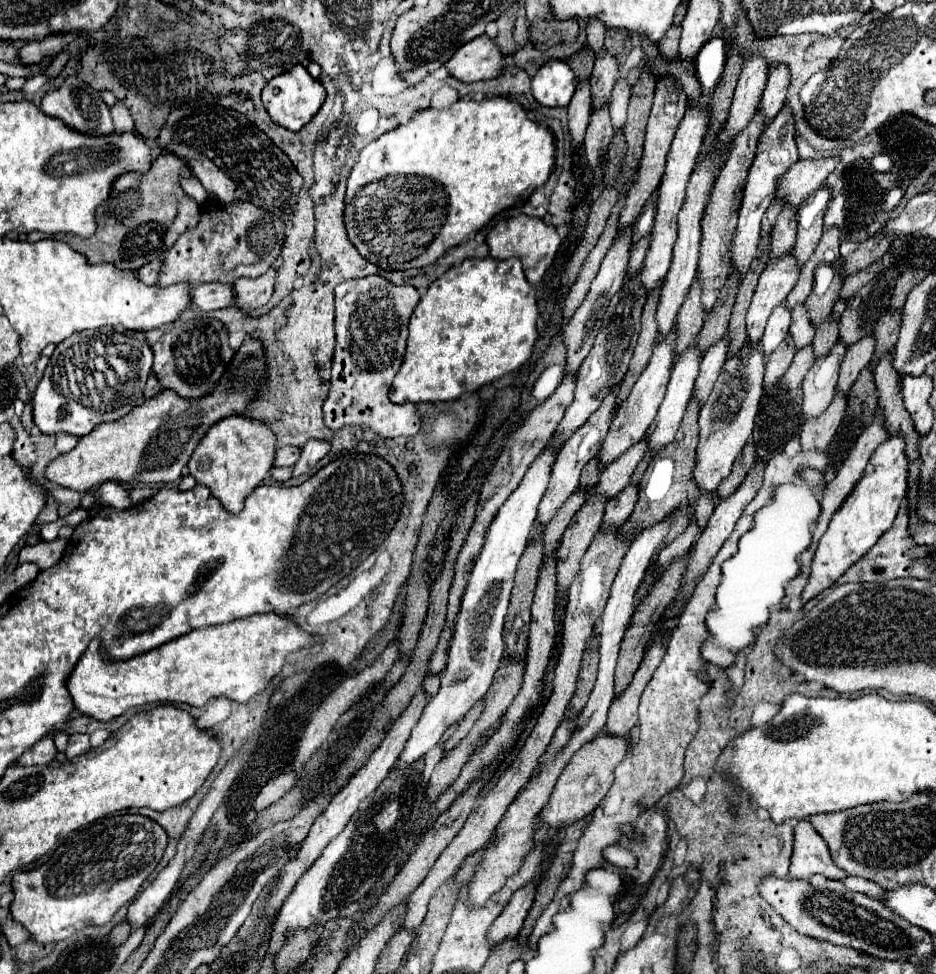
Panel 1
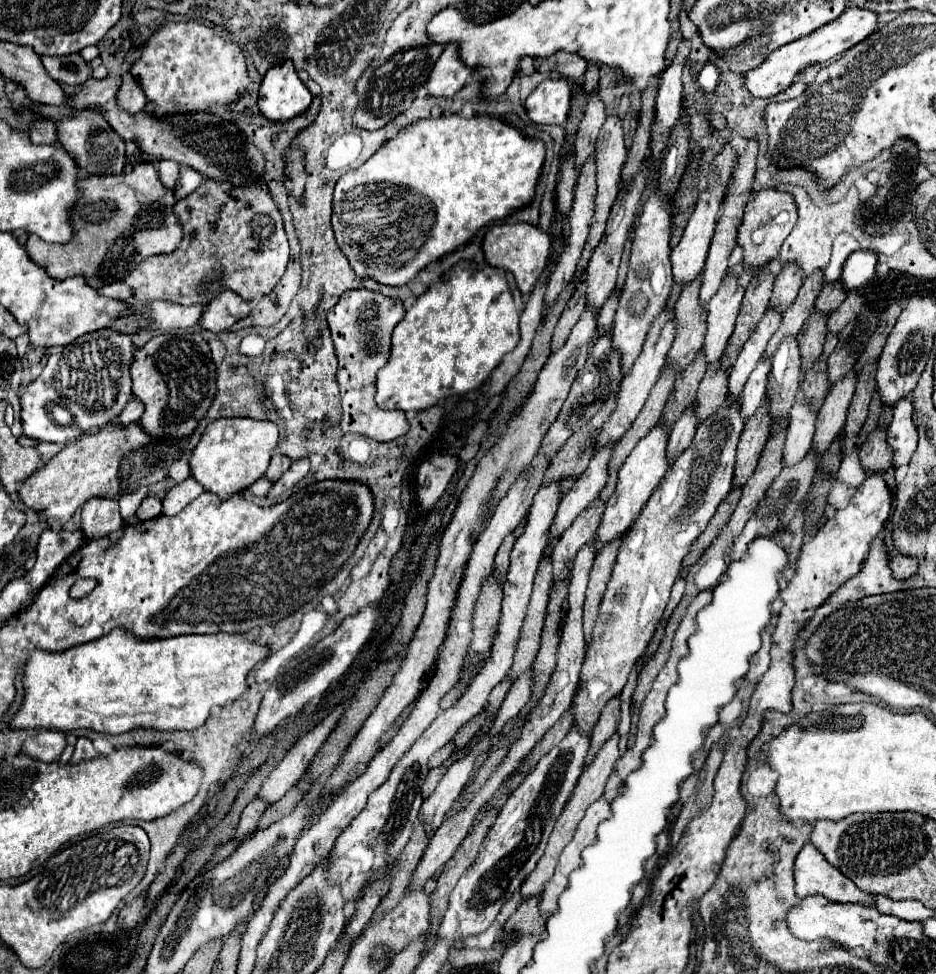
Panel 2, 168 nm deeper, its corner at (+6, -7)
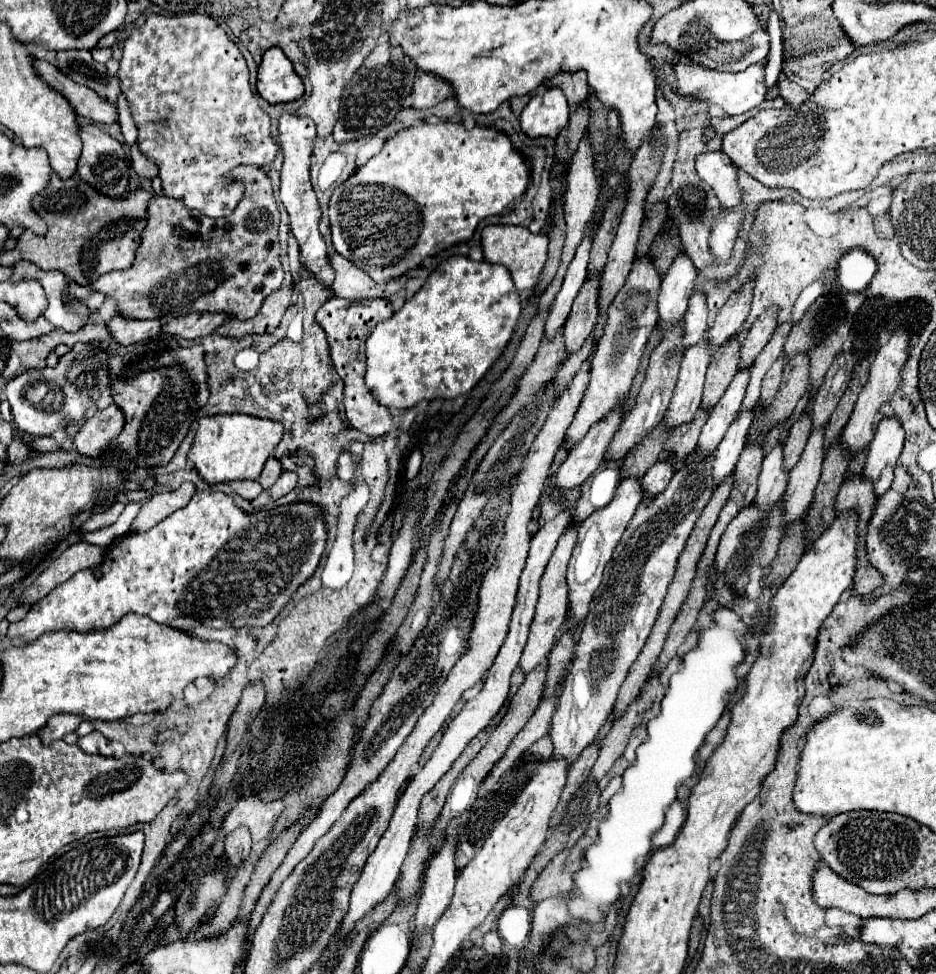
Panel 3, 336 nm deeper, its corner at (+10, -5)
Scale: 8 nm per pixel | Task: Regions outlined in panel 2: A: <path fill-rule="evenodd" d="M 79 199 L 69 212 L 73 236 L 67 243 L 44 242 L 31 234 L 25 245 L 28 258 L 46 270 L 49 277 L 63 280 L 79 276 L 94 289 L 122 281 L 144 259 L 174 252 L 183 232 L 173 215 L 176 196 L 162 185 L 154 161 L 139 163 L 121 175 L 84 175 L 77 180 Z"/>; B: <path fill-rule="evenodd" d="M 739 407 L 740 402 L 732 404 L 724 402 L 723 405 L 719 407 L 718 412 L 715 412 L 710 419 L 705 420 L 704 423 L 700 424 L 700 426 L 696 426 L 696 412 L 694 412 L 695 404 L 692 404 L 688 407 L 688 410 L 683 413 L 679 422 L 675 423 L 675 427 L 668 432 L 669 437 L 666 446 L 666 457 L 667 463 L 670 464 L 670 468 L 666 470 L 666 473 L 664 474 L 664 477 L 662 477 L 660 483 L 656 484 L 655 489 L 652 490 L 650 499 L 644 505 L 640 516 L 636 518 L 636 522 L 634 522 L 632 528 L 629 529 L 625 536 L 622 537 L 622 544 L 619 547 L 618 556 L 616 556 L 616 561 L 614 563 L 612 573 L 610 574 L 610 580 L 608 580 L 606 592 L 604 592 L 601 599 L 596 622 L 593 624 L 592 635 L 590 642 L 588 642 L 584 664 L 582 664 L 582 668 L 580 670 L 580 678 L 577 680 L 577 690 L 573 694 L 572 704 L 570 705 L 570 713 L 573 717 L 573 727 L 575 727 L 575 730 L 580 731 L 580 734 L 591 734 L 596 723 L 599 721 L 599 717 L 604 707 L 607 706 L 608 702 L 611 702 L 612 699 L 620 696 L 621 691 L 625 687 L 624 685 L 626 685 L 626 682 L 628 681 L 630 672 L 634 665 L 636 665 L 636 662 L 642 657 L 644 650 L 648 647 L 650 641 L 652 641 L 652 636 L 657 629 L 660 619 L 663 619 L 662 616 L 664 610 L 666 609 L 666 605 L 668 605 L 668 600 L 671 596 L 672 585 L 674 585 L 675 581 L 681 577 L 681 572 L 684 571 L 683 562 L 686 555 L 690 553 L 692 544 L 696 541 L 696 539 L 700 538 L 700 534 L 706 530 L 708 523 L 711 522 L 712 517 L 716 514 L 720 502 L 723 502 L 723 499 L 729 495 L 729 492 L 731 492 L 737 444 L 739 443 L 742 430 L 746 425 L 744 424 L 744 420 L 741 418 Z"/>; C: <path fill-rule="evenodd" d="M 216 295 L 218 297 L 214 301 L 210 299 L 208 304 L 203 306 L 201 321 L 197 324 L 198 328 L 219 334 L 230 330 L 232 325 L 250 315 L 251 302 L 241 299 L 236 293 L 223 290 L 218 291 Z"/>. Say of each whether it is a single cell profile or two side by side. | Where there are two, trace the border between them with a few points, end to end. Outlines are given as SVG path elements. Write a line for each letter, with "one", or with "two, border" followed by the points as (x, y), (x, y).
A: one
B: two, border (697, 426), (689, 445), (670, 464)
C: one

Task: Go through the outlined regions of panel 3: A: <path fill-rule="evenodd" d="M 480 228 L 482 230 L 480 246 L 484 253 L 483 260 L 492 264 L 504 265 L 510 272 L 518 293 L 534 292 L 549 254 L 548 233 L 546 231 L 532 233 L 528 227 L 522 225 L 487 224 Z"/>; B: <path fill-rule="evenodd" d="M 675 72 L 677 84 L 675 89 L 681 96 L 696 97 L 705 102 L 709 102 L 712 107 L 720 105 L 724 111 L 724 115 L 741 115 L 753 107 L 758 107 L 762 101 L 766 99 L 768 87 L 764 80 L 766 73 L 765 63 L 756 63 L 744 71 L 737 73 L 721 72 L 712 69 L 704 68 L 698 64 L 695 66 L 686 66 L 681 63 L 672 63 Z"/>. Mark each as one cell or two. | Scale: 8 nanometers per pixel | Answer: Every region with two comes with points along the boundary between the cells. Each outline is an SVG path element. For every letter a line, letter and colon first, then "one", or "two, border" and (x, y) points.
A: one
B: one

